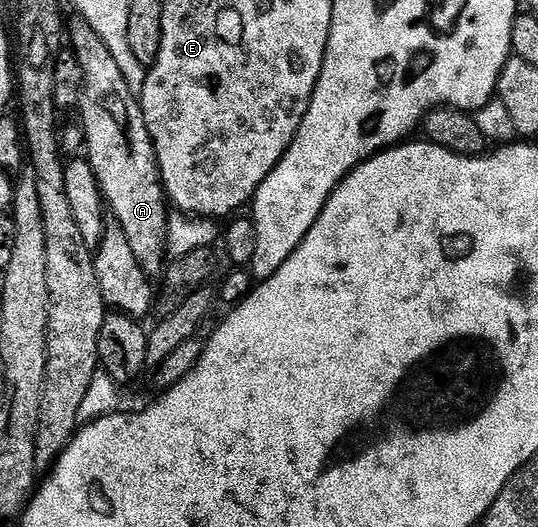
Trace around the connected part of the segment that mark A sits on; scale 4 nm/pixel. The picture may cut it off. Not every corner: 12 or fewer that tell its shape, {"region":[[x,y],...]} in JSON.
{"region":[[83,18],[77,122],[106,209],[162,275],[169,199],[136,91]]}

